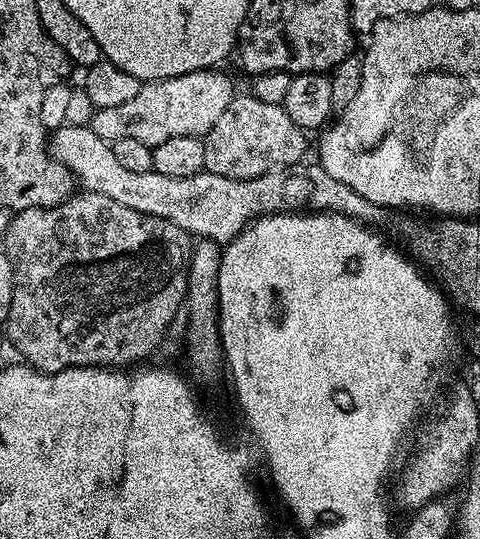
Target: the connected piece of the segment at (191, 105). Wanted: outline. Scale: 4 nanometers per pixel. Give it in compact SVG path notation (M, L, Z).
M217 68L195 70L191 74L179 74L166 80L150 80L142 83L139 94L120 106L98 108L89 119L88 128L99 138L114 142L123 138L135 138L147 145L167 142L167 138L184 136L205 137L215 126L215 121L233 100L235 89L227 77Z

